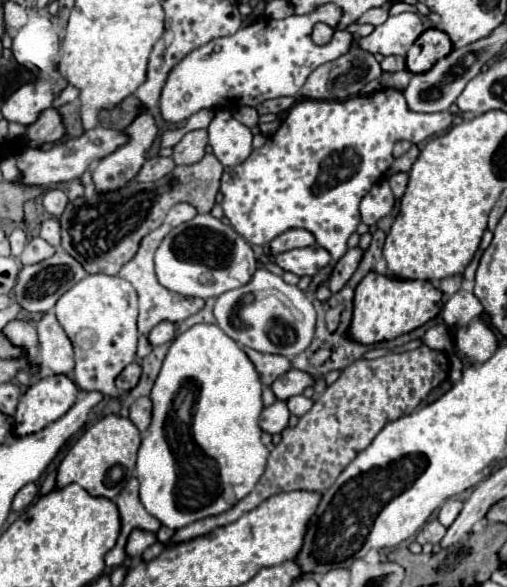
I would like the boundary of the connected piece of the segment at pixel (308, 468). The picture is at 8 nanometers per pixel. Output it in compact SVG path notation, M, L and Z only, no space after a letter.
M428 346L386 354L374 360L356 360L354 364L344 368L340 378L322 392L322 396L304 416L300 416L294 428L288 426L282 432L280 444L276 444L268 456L266 472L246 498L236 502L228 512L202 518L198 522L192 522L190 526L184 526L174 534L172 540L184 542L196 536L204 536L218 526L226 526L238 520L240 514L250 512L252 508L280 492L308 490L324 494L334 484L338 474L356 458L358 452L362 452L372 442L372 438L384 428L386 422L414 412L414 408L428 396L428 392L436 388L442 380L446 380L448 374L448 356Z

